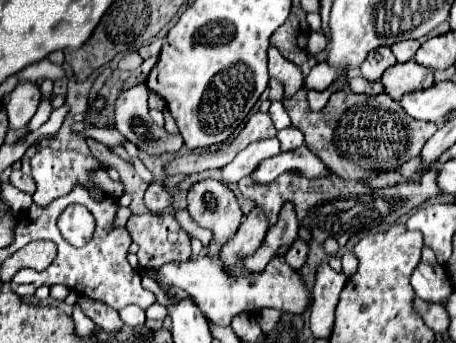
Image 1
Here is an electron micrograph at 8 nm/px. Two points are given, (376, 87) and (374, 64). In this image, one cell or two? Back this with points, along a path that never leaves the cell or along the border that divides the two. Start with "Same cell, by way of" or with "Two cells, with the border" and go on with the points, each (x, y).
Two cells, with the border (357, 73), (359, 75), (362, 75), (366, 80), (369, 80), (370, 82), (376, 82)

